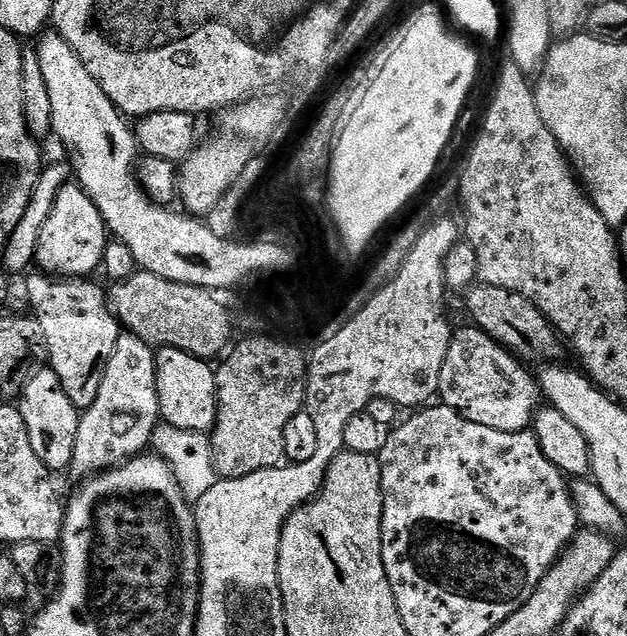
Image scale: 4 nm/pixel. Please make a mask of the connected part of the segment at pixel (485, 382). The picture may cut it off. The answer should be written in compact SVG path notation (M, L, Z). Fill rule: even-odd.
M467 326L453 330L446 361L442 361L439 402L466 417L466 421L474 421L474 425L502 429L502 433L529 430L542 406L537 376L533 372L531 375L507 347L501 347L479 327Z

